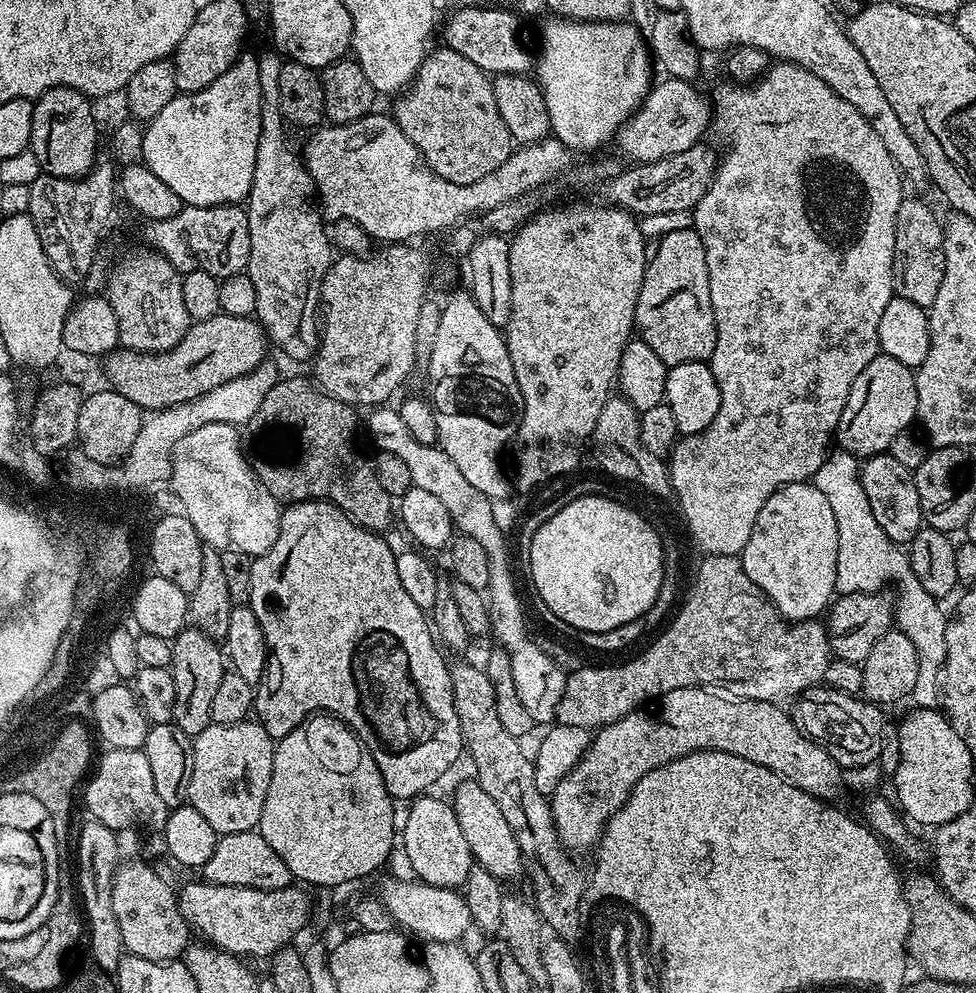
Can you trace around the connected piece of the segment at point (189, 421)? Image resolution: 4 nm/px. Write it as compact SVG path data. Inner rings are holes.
M265 360L254 371L230 382L216 386L213 390L190 402L175 404L173 407L151 409L144 412L138 435L130 448L127 460L121 461L120 469L124 472L140 472L140 480L152 480L155 486L167 483L173 472L172 454L179 439L193 430L210 423L230 423L235 426L247 425L257 413L263 398L275 384L279 383L277 366L271 360Z

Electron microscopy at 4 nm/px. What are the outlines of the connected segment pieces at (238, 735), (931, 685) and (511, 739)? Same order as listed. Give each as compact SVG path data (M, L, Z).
M258 722L206 726L192 741L194 766L190 774L187 803L220 836L253 831L262 818L262 806L272 777L276 744Z
M843 450L829 451L824 457L822 466L818 466L814 477L814 483L834 509L834 522L838 522L838 566L836 567L836 590L837 593L849 596L855 592L875 592L884 590L887 584L900 584L900 593L894 596L894 624L899 632L906 634L910 642L918 650L922 661L922 670L918 674L918 682L914 682L914 690L910 697L911 703L918 708L936 708L942 700L942 673L944 670L944 647L946 646L946 630L948 629L949 617L944 616L940 609L941 601L935 596L926 594L922 590L922 582L912 573L912 563L908 560L905 549L886 538L882 526L878 526L874 513L870 511L870 502L866 499L866 490L862 490L860 481L861 461Z
M453 663L448 669L452 679L452 697L454 698L454 710L458 714L460 729L466 741L467 755L472 755L472 764L476 767L474 779L498 802L498 810L502 810L502 818L506 818L510 830L514 830L514 838L518 842L520 852L524 855L526 874L532 878L532 892L534 904L539 909L540 919L550 929L552 928L580 928L580 903L584 897L586 872L583 872L570 855L569 849L558 838L554 818L552 817L552 805L549 797L538 790L534 782L534 766L532 760L524 753L524 748L519 739L502 726L501 719L496 713L496 699L494 698L494 686L490 686L490 678L483 667L475 668L472 664Z

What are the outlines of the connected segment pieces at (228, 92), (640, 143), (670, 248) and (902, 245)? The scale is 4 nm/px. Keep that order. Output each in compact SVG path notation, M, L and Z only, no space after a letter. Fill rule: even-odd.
M241 55L236 63L208 88L197 92L178 94L156 117L147 121L144 128L143 163L150 171L158 174L183 204L189 208L218 206L219 204L240 204L247 201L252 191L254 166L258 154L260 137L260 115L262 114L262 82L258 82L258 59L255 55Z
M664 78L664 81L653 83L648 89L648 97L643 100L637 110L628 117L617 130L614 144L617 144L619 155L625 161L635 162L637 165L658 162L668 155L679 154L682 150L689 150L695 144L701 143L703 134L714 120L714 108L707 95L700 96L699 92L689 81Z
M695 227L684 230L674 230L659 238L655 245L656 253L651 253L650 259L644 269L644 277L642 278L642 290L638 294L638 306L636 307L636 323L635 331L638 333L639 339L646 342L646 346L650 346L650 350L654 350L654 354L658 354L658 358L662 358L662 362L669 366L681 364L682 362L705 362L711 361L714 354L714 346L716 345L716 323L714 322L714 306L710 302L710 278L706 270L706 250L702 246L702 238L698 238Z
M906 198L898 206L892 251L892 287L895 295L925 310L931 308L934 298L938 298L942 274L946 274L944 230L945 225L932 213L930 205Z

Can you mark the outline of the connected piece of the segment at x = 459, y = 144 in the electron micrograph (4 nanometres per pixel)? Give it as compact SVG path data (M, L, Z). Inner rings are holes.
M440 46L437 52L429 51L416 72L416 79L396 102L397 126L414 142L424 163L450 182L478 182L490 170L498 170L514 151L510 130L506 130L506 122L498 114L498 102L494 102L489 73L474 66L470 58L462 58L453 48Z

